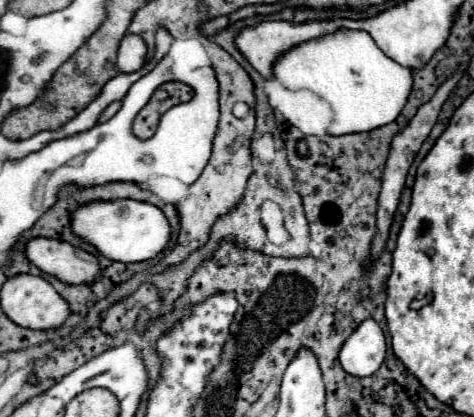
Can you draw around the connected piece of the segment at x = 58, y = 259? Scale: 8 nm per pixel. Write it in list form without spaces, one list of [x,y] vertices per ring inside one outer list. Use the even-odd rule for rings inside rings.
[[[33,238],[27,244],[27,258],[41,272],[73,286],[93,284],[103,274],[93,254],[61,240]]]

